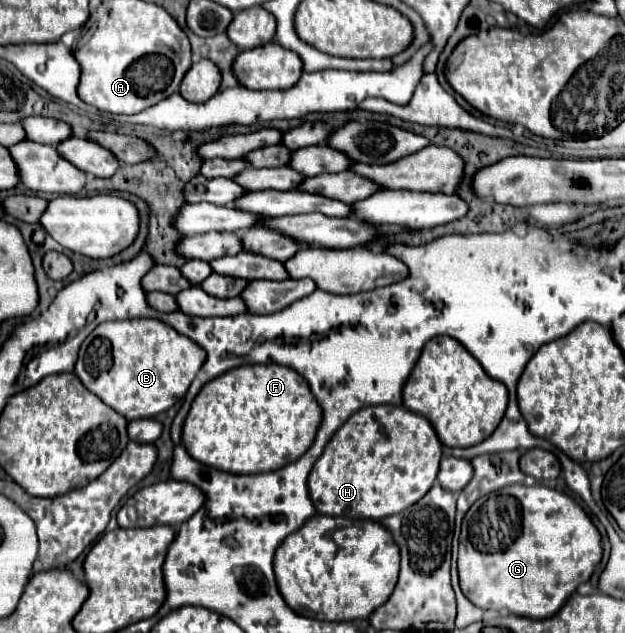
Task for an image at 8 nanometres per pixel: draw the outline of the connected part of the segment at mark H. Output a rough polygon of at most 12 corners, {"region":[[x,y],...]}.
{"region":[[357,410],[309,474],[319,514],[381,520],[433,486],[441,442]]}

